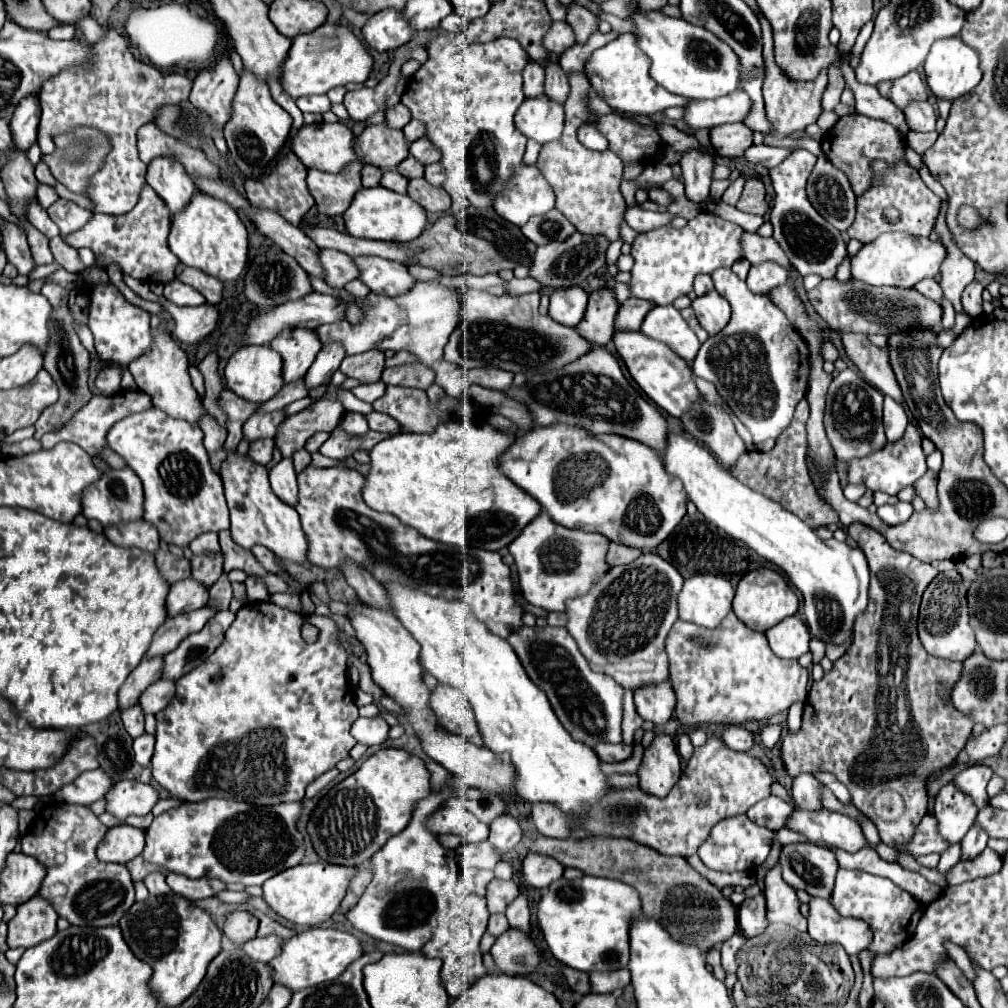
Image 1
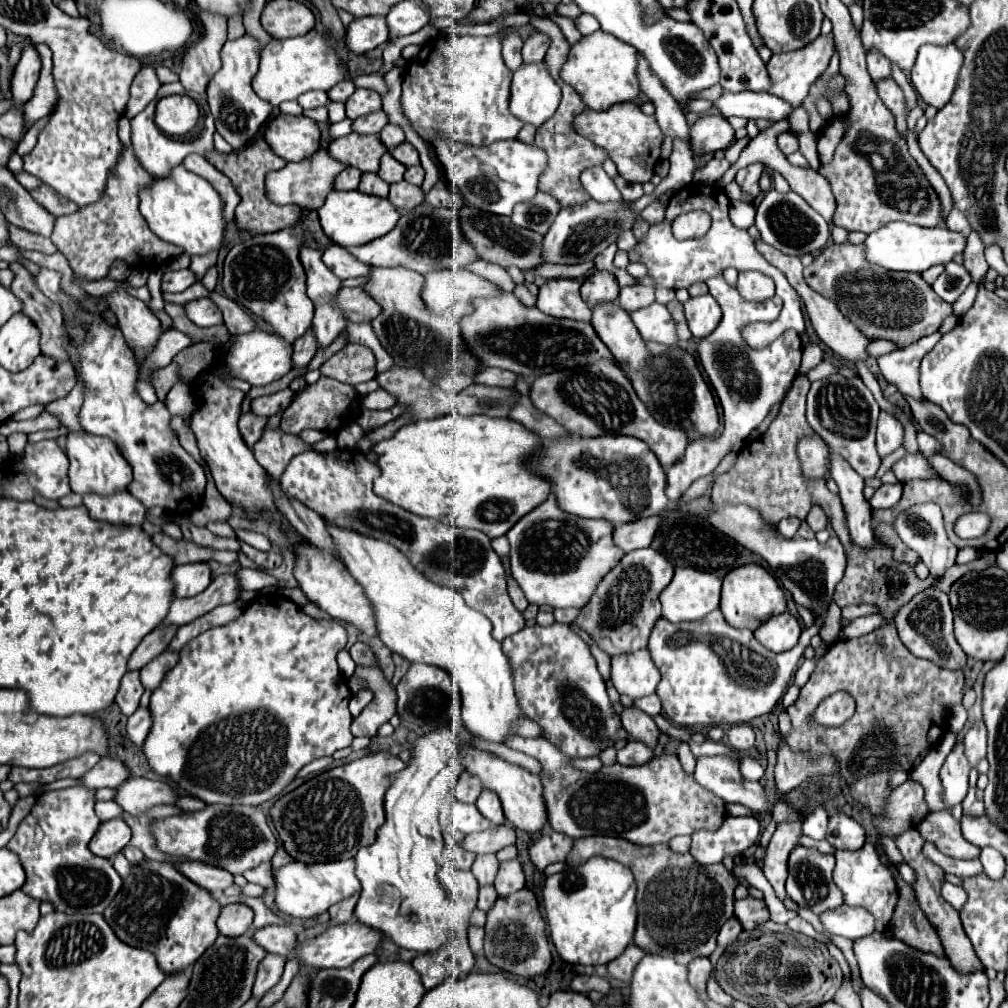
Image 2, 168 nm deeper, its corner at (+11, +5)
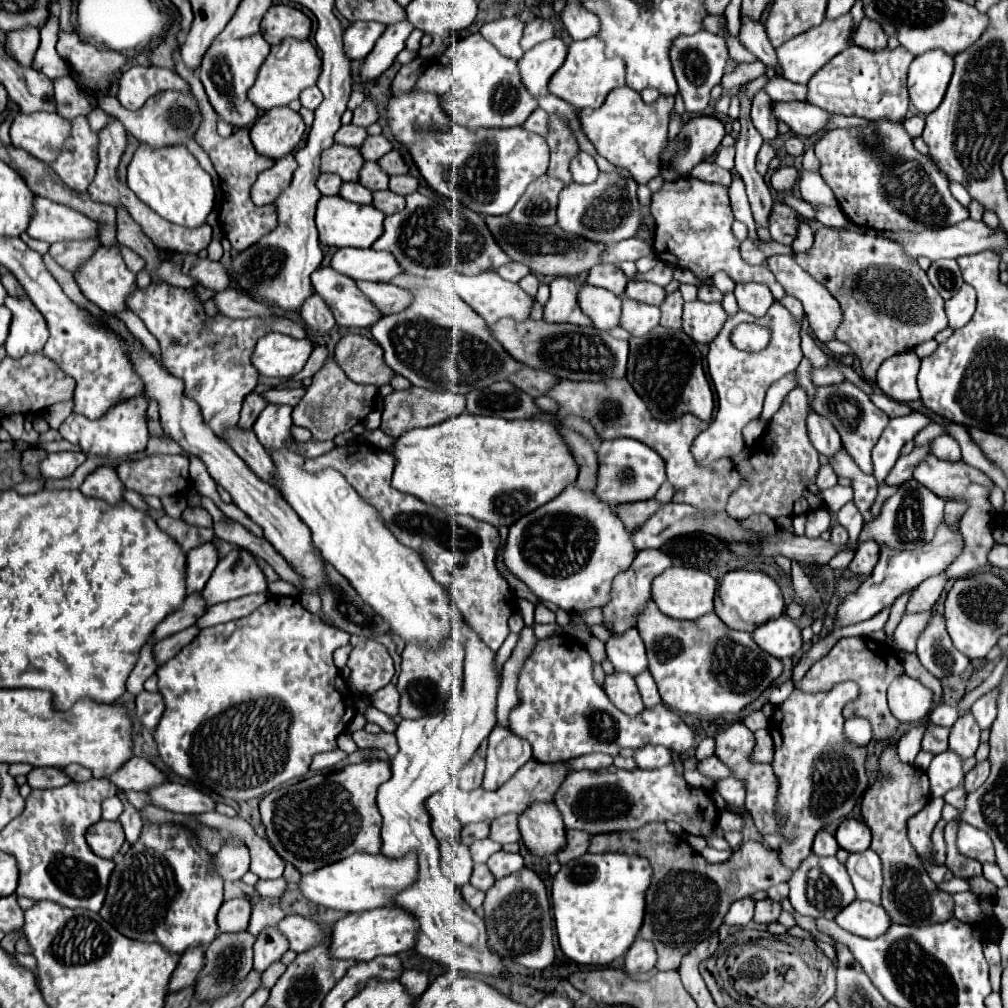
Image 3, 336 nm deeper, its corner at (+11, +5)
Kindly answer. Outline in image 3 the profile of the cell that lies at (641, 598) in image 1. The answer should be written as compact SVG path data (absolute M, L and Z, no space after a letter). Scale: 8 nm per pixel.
M644 549L644 551L638 551L638 555L632 561L632 565L628 567L628 571L620 573L614 579L612 599L604 607L604 617L606 617L604 625L608 629L612 629L614 633L622 633L622 631L626 631L630 627L636 627L636 615L638 615L638 611L652 599L652 595L650 595L652 579L658 577L660 573L664 573L668 567L672 567L672 559L664 551L660 551L660 549Z

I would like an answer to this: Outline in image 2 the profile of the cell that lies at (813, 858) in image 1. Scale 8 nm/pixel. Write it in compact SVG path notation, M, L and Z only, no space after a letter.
M798 845L796 849L792 849L788 857L788 881L786 881L788 897L794 903L798 903L798 907L808 907L816 915L838 907L844 901L838 887L832 881L832 869L834 869L834 855L826 855L826 853L820 853L818 849L808 849Z

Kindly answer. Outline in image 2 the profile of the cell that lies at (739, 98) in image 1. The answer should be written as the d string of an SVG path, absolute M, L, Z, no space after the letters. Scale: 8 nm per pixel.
M722 91L722 95L714 101L714 107L720 111L720 115L728 117L746 117L746 119L772 119L780 121L790 115L792 107L768 93L754 93L754 91L740 91L740 93L728 93Z

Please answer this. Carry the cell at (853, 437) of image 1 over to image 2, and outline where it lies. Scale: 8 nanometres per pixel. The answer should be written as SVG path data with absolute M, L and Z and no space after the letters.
M834 373L826 379L814 381L808 391L808 425L826 441L830 451L844 457L844 461L848 461L862 479L872 479L880 467L880 455L876 453L878 413L880 407L860 377L844 377Z

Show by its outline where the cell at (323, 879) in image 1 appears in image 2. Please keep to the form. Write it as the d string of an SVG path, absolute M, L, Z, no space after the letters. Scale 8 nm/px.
M354 859L332 861L332 863L314 863L314 865L290 861L278 869L272 869L272 879L274 879L274 887L276 887L274 901L276 901L278 911L284 915L290 915L290 917L298 917L298 919L318 917L330 905L360 891L360 881L354 875Z

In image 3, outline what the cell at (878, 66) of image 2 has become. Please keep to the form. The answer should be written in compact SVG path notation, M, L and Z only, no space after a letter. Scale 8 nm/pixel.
M864 17L860 21L860 29L854 33L854 43L864 49L880 51L886 45L886 33L880 29L880 25L876 25L876 21L868 21L868 17Z

